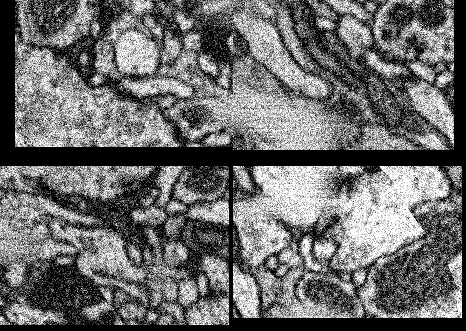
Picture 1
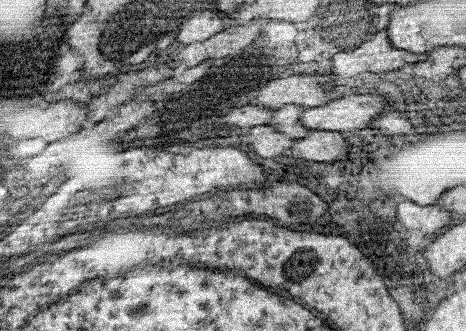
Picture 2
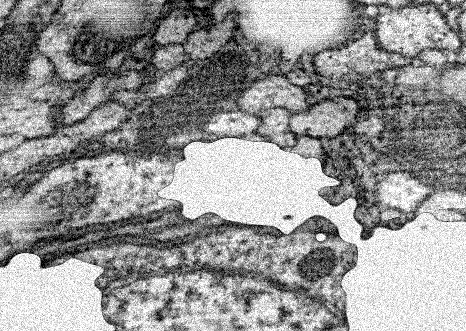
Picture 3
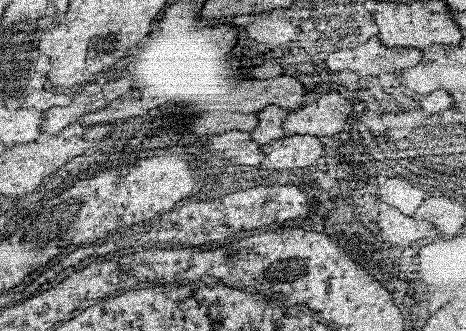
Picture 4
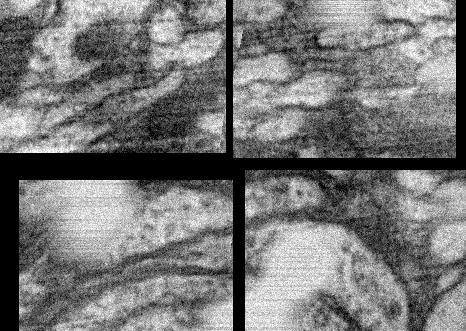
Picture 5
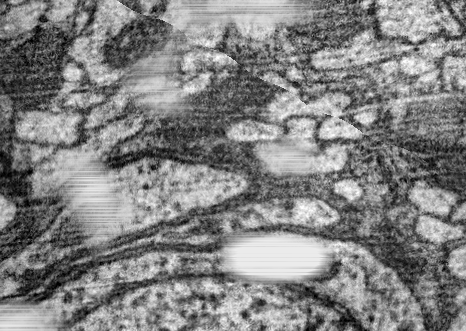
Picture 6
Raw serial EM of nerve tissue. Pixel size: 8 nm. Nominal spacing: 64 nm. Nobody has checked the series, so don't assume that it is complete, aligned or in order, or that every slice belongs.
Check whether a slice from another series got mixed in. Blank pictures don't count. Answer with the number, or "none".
1

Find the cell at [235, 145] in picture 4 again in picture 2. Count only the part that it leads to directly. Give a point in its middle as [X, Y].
[268, 142]

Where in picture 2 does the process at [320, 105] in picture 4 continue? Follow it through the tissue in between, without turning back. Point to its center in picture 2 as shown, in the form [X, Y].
[349, 116]

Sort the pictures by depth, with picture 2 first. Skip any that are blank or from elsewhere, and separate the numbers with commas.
2, 3, 6, 5, 4

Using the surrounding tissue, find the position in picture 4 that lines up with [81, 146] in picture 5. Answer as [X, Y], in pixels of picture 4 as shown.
[89, 144]

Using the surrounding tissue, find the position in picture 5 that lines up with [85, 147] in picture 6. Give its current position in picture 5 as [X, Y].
[55, 140]

